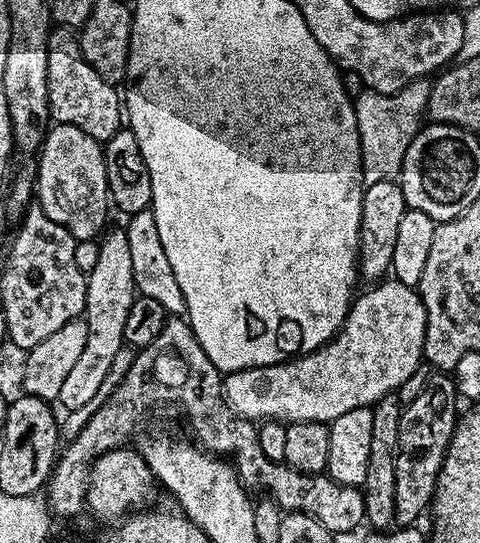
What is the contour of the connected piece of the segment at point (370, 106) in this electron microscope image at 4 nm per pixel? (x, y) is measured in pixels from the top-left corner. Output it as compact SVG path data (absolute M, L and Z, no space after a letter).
M427 79L412 80L394 94L365 90L361 96L355 97L365 185L396 180L399 177L406 150L416 133L420 131L428 111L431 89L432 85Z

